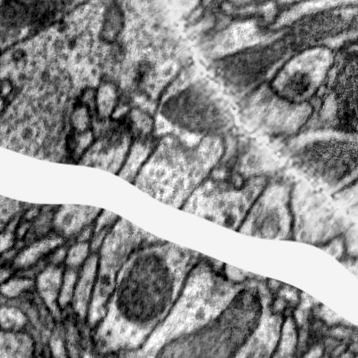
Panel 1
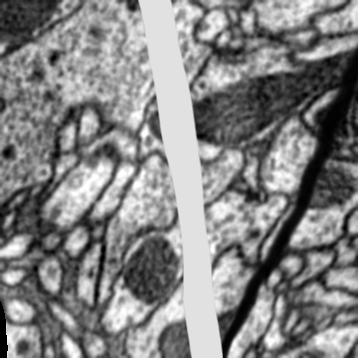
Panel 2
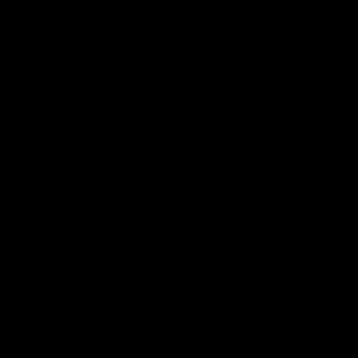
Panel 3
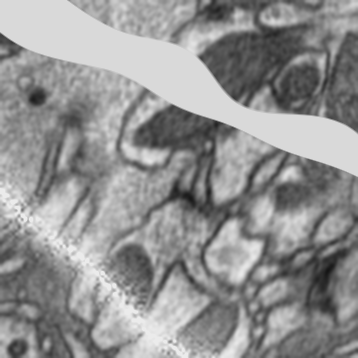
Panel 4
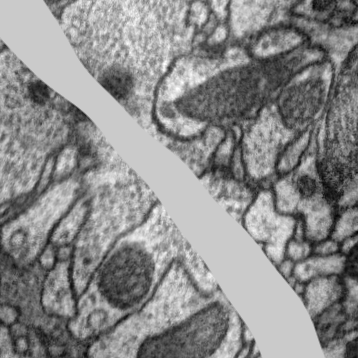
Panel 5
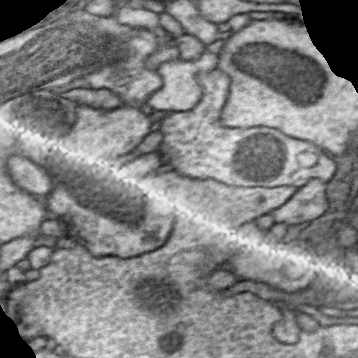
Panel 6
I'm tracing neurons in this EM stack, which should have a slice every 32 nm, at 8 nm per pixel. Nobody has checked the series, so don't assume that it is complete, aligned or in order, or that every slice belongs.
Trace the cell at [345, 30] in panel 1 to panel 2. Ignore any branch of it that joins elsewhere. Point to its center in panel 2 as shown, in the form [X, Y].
[242, 100]

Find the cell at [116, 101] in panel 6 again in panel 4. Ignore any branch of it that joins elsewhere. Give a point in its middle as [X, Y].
[268, 169]

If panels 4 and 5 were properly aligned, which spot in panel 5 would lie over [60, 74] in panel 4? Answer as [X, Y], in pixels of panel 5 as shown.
[95, 48]

